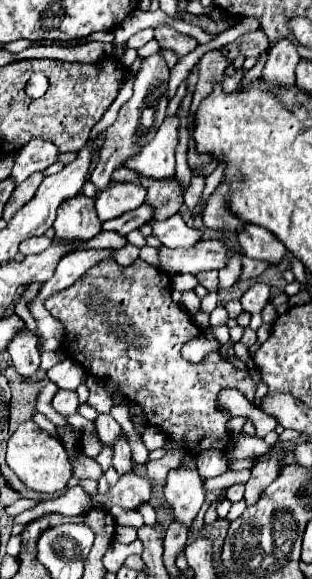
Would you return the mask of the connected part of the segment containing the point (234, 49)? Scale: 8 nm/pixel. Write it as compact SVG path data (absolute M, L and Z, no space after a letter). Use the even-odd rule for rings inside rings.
M255 30L251 34L245 34L237 38L233 44L225 44L221 52L225 54L225 60L233 62L237 56L259 56L259 52L269 48L269 40L261 30Z

